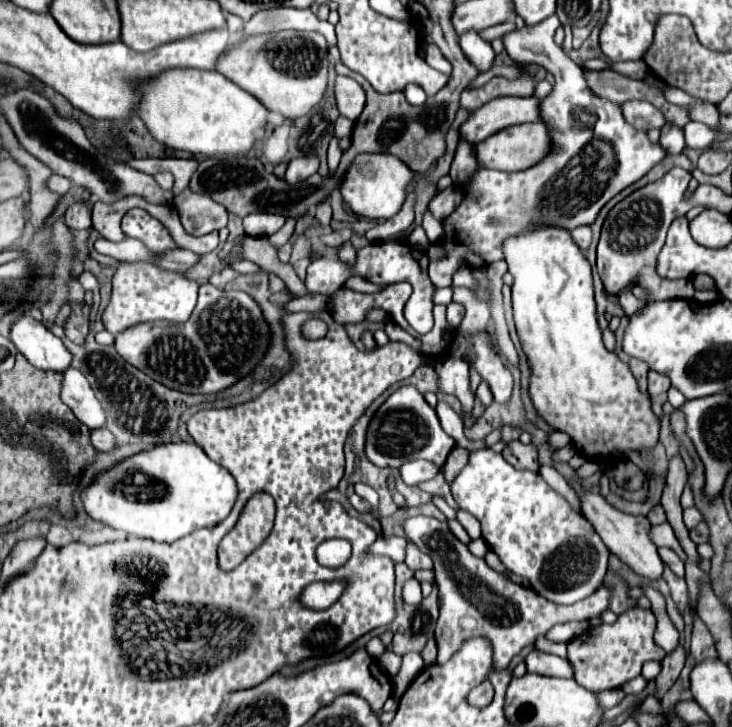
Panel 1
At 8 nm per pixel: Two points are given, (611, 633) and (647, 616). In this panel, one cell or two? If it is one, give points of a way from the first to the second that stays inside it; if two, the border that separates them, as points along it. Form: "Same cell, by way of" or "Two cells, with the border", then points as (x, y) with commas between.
Same cell, by way of (647, 629)

